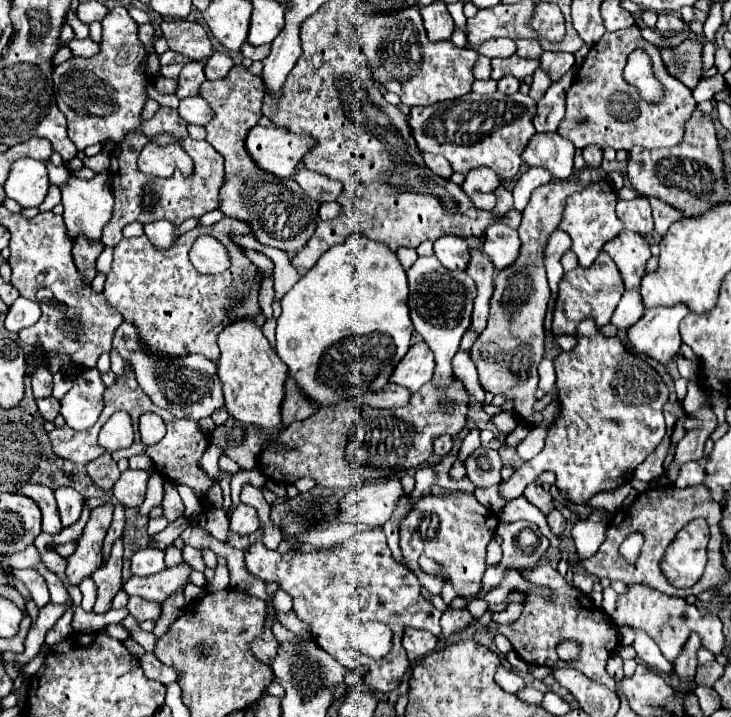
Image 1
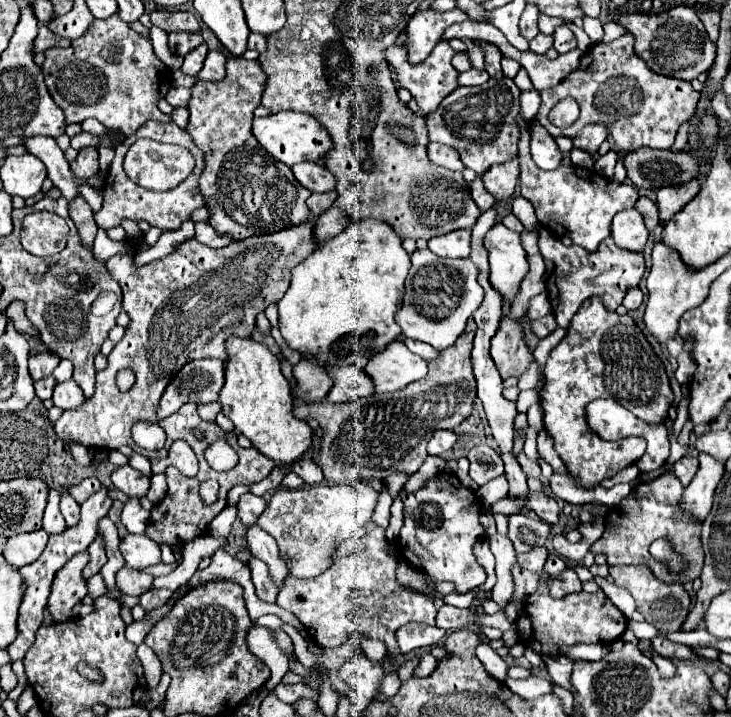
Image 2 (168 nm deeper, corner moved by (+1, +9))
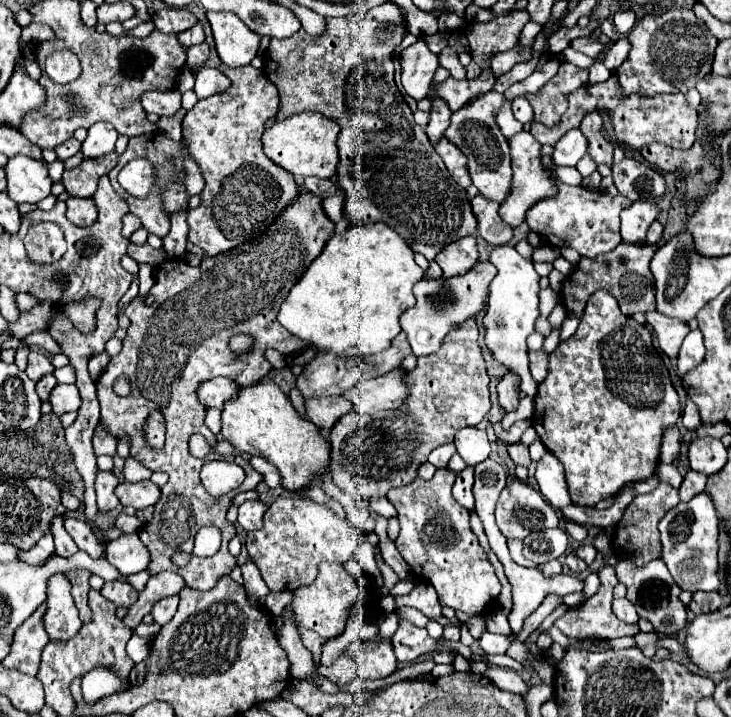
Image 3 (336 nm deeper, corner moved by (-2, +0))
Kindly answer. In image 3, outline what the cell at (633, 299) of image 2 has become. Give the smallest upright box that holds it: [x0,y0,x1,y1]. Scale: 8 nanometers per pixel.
[644,311,690,359]

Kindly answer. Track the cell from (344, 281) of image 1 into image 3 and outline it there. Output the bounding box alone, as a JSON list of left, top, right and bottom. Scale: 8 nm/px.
[278,223,424,357]

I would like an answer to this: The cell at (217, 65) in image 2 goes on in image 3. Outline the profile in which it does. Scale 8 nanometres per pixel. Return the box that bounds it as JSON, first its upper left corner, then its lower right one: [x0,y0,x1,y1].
[194,67,230,99]

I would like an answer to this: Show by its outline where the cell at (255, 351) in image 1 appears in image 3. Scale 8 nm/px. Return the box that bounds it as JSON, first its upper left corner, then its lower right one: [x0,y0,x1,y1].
[222,381,330,491]

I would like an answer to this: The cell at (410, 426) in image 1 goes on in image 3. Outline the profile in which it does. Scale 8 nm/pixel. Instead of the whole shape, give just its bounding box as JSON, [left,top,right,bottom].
[328,319,490,497]

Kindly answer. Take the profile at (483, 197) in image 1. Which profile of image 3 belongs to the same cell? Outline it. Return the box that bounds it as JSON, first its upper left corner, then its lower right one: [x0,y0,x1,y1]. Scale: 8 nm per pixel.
[472,195,512,245]

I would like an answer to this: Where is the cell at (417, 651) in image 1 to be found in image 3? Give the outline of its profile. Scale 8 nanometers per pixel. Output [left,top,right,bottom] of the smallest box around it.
[392,621,438,663]

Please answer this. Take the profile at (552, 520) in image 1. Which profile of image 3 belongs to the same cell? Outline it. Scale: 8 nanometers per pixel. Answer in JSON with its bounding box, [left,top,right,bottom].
[496,481,558,539]

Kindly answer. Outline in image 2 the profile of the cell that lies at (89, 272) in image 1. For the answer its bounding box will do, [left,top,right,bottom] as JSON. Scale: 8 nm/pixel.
[69,198,97,246]

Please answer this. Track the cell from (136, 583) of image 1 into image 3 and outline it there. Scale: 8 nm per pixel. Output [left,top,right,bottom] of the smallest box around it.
[100,581,138,607]

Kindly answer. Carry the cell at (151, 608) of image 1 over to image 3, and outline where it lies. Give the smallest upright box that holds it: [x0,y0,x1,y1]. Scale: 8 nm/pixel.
[152,595,178,625]

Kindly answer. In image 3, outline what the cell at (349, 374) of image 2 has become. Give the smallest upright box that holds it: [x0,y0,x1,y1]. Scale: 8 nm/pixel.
[306,397,352,429]

